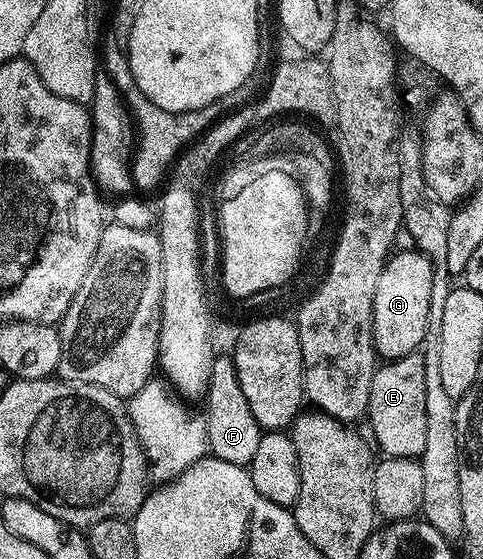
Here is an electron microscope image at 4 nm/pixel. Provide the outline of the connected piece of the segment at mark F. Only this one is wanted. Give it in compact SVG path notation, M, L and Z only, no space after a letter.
M214 357L213 371L209 377L209 389L203 395L204 402L209 454L219 460L227 460L227 464L248 467L255 452L259 449L259 440L263 431L261 425L255 420L255 416L251 416L251 407L247 404L247 396L243 396L243 388L239 388L239 376L235 372L232 357Z

